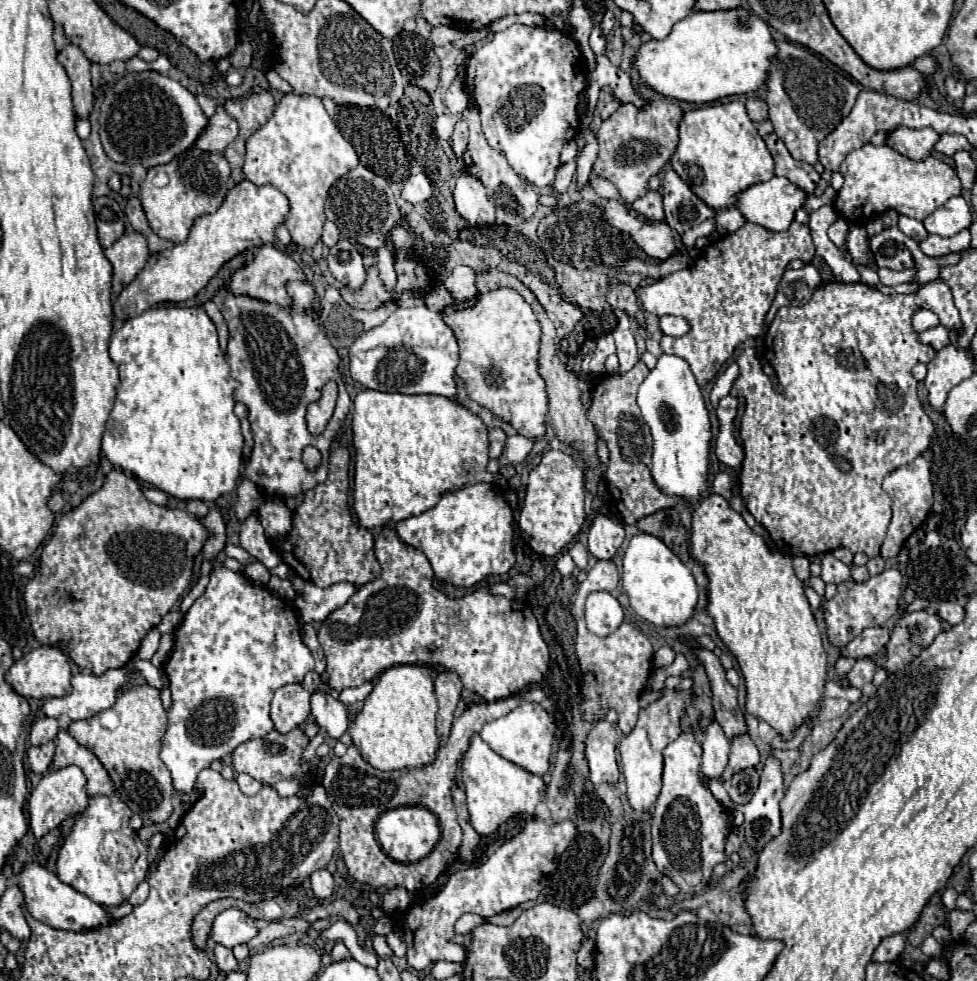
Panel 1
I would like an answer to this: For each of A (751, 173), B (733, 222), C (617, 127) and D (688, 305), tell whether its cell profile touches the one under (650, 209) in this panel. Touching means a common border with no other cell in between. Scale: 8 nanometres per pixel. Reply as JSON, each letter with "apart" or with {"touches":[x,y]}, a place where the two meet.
{"A":"apart","B":"apart","C":{"touches":[639,197]},"D":"apart"}

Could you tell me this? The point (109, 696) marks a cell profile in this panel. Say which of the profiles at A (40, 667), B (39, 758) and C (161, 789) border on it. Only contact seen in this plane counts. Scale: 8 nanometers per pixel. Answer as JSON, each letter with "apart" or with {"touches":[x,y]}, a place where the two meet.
{"A":{"touches":[61,695]},"B":"apart","C":{"touches":[100,711]}}

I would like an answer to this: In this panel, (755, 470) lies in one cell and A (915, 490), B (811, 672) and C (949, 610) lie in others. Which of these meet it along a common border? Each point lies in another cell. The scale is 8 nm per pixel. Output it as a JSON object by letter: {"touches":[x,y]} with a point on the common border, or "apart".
{"A":{"touches":[890,497]},"B":{"touches":[782,553]},"C":"apart"}

